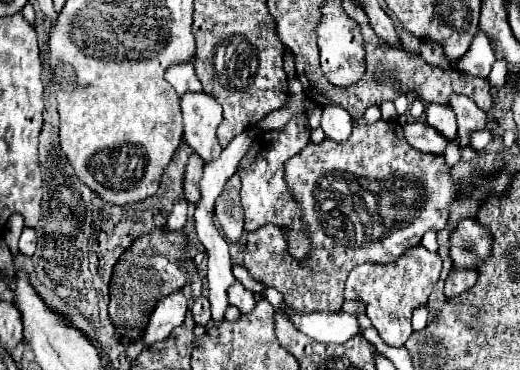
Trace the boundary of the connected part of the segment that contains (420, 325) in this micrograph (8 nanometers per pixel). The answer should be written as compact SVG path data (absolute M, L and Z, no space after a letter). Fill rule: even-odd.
M427 303L421 307L418 307L413 311L411 324L413 330L423 329L428 322L428 307Z

